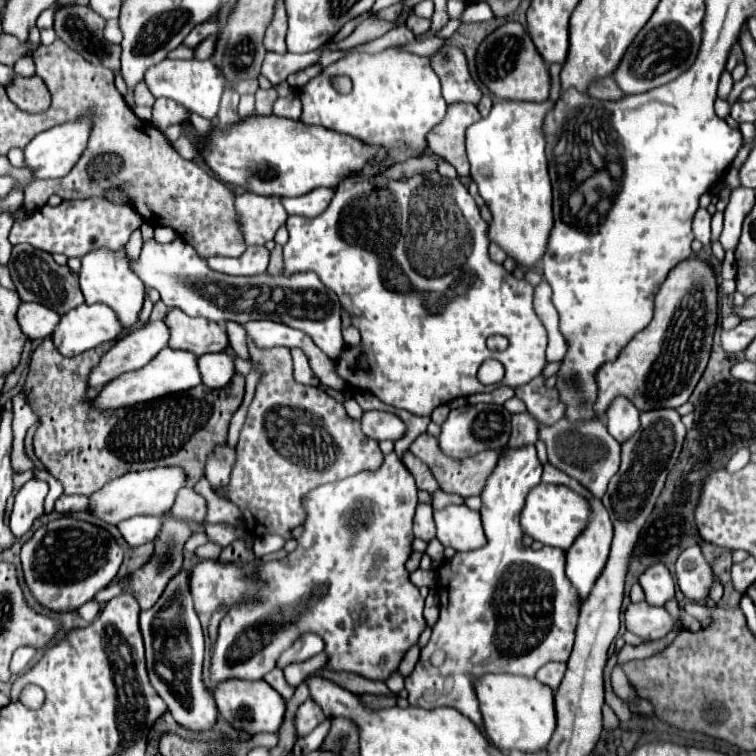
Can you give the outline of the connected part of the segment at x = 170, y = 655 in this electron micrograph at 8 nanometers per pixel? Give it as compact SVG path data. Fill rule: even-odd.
M188 573L176 575L164 589L158 603L152 609L140 613L140 631L146 647L150 683L168 705L172 717L194 733L210 731L216 721L216 703L214 697L206 693L206 687L202 683L204 635L192 605Z

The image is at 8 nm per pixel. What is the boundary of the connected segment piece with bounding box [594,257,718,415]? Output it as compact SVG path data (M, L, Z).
M690 257L684 263L676 265L668 273L666 281L662 283L656 295L656 311L650 325L630 339L630 343L622 349L616 361L600 367L596 375L596 381L598 381L598 399L594 407L596 413L604 415L612 399L618 395L628 397L640 411L684 405L690 399L698 379L702 377L708 365L716 321L718 321L718 281L716 281L714 267L706 259Z

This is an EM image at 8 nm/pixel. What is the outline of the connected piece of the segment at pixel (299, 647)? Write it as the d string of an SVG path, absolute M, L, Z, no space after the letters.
M302 635L288 651L284 651L278 659L278 667L282 669L284 665L288 663L300 663L300 661L306 661L318 653L322 653L324 649L324 641L318 637L318 635Z

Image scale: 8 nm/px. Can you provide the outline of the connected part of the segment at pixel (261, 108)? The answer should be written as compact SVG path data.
M274 87L258 89L256 91L256 115L272 115L272 105L276 99L278 99L278 93Z

